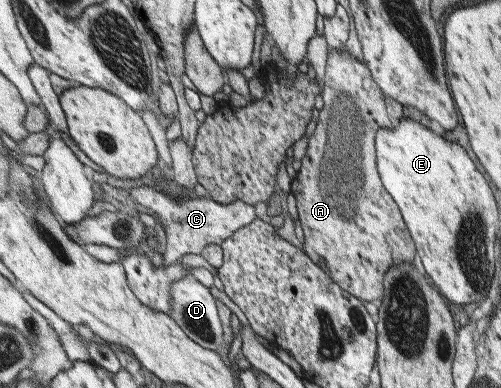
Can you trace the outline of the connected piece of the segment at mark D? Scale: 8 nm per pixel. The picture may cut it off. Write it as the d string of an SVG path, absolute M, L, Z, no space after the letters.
M189 273L181 280L173 282L173 304L171 305L173 311L170 316L185 329L186 334L193 338L194 342L218 352L227 348L225 324L222 322L217 300L212 296L210 287L207 288Z

